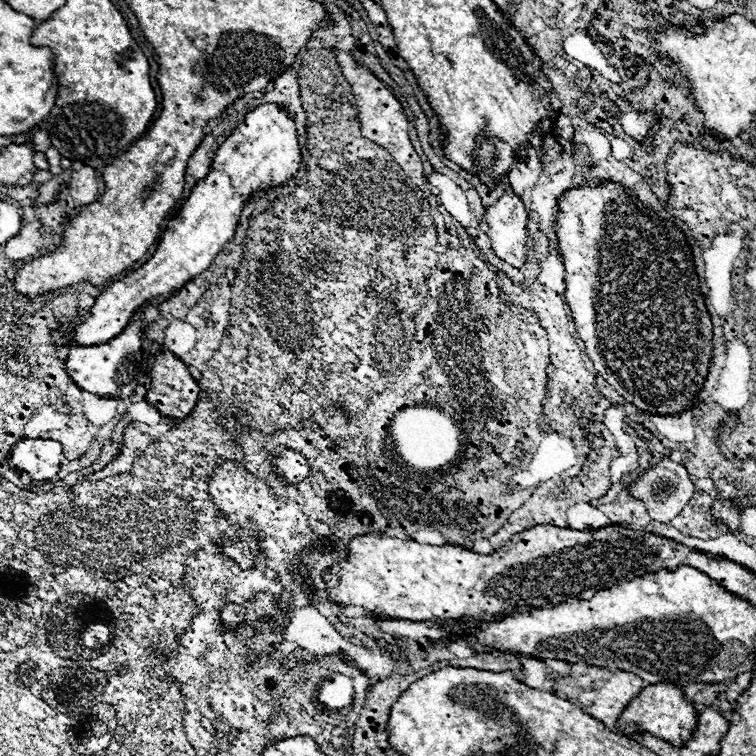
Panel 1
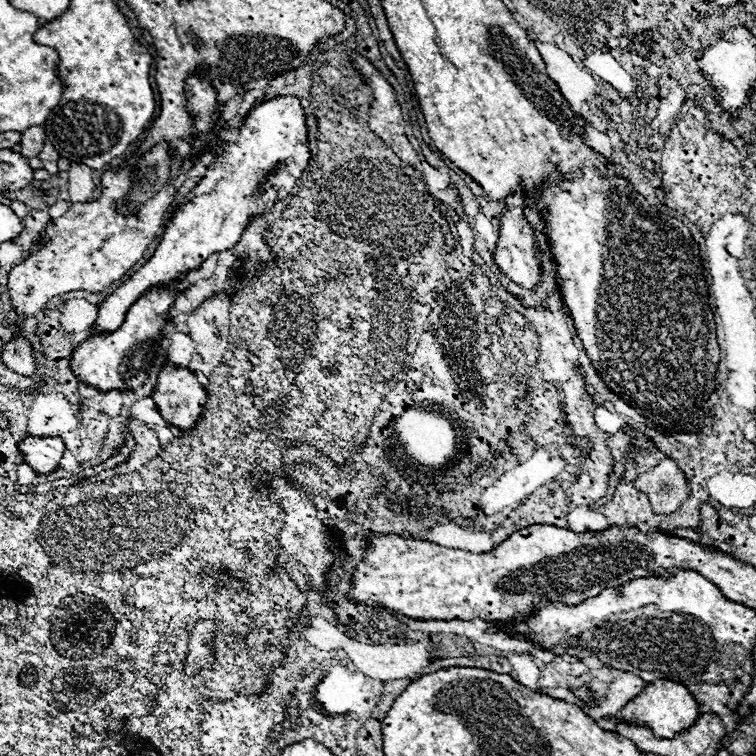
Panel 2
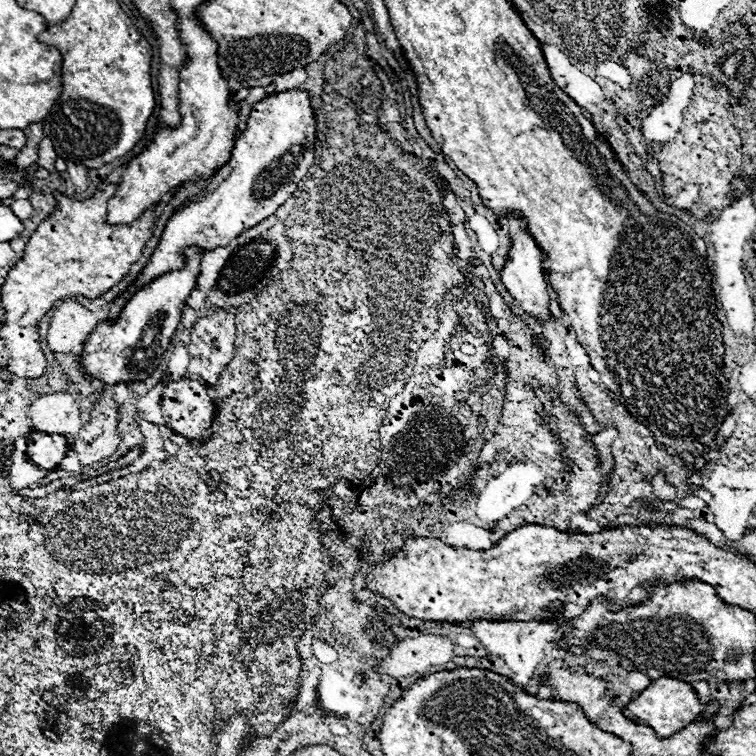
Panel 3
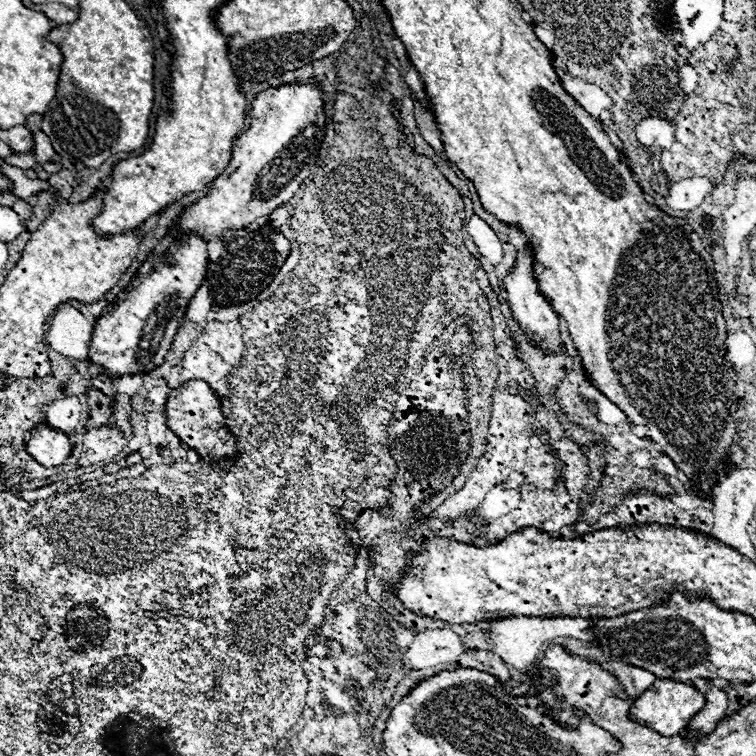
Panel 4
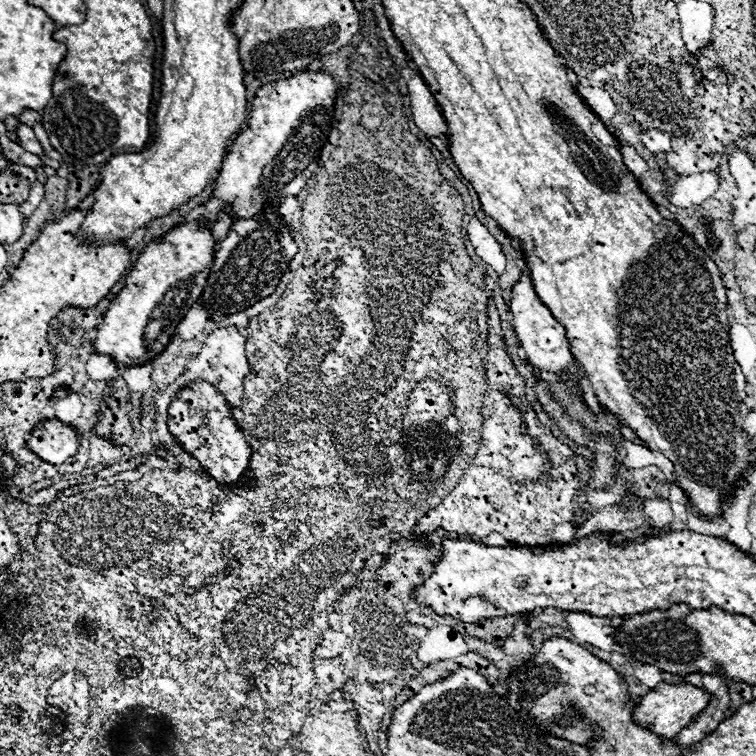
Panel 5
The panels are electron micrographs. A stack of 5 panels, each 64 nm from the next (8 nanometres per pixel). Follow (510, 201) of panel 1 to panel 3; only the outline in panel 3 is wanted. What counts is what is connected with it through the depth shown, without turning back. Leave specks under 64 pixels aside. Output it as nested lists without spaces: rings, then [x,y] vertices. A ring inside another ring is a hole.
[[[520,230],[512,238],[510,260],[506,262],[500,276],[502,276],[504,286],[512,294],[514,302],[524,310],[524,314],[528,314],[530,318],[542,318],[542,320],[546,320],[550,316],[550,296],[546,292],[546,280],[544,280],[544,272],[542,272],[542,252],[536,248],[528,230]]]

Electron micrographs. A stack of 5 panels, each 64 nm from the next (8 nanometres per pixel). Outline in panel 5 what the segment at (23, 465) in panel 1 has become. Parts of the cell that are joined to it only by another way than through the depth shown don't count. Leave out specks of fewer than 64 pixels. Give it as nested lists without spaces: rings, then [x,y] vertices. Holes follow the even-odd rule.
[[[52,418],[34,428],[32,438],[28,440],[28,448],[36,452],[44,462],[62,464],[66,458],[78,452],[80,436],[72,426]]]

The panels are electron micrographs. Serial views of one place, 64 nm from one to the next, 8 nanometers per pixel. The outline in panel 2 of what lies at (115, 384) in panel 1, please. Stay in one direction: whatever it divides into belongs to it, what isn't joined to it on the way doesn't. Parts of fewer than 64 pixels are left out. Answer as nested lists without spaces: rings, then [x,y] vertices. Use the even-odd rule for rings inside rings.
[[[180,274],[172,286],[156,286],[146,292],[132,308],[126,312],[124,324],[110,334],[94,334],[86,342],[82,342],[74,354],[72,354],[72,370],[74,374],[84,380],[90,386],[96,386],[100,390],[132,390],[144,384],[148,378],[148,372],[156,364],[156,356],[160,350],[162,336],[160,332],[168,324],[168,316],[172,312],[176,294],[174,288],[184,290],[186,274]]]

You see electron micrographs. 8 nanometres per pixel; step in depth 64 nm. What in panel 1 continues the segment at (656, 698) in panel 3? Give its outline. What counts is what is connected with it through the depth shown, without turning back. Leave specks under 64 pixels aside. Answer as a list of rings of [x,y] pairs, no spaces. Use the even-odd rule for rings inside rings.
[[[648,684],[620,714],[616,726],[622,730],[622,734],[630,736],[632,732],[644,730],[650,732],[656,738],[662,738],[670,744],[682,744],[692,736],[692,730],[698,722],[698,710],[690,700],[686,700],[684,692],[672,684]]]

